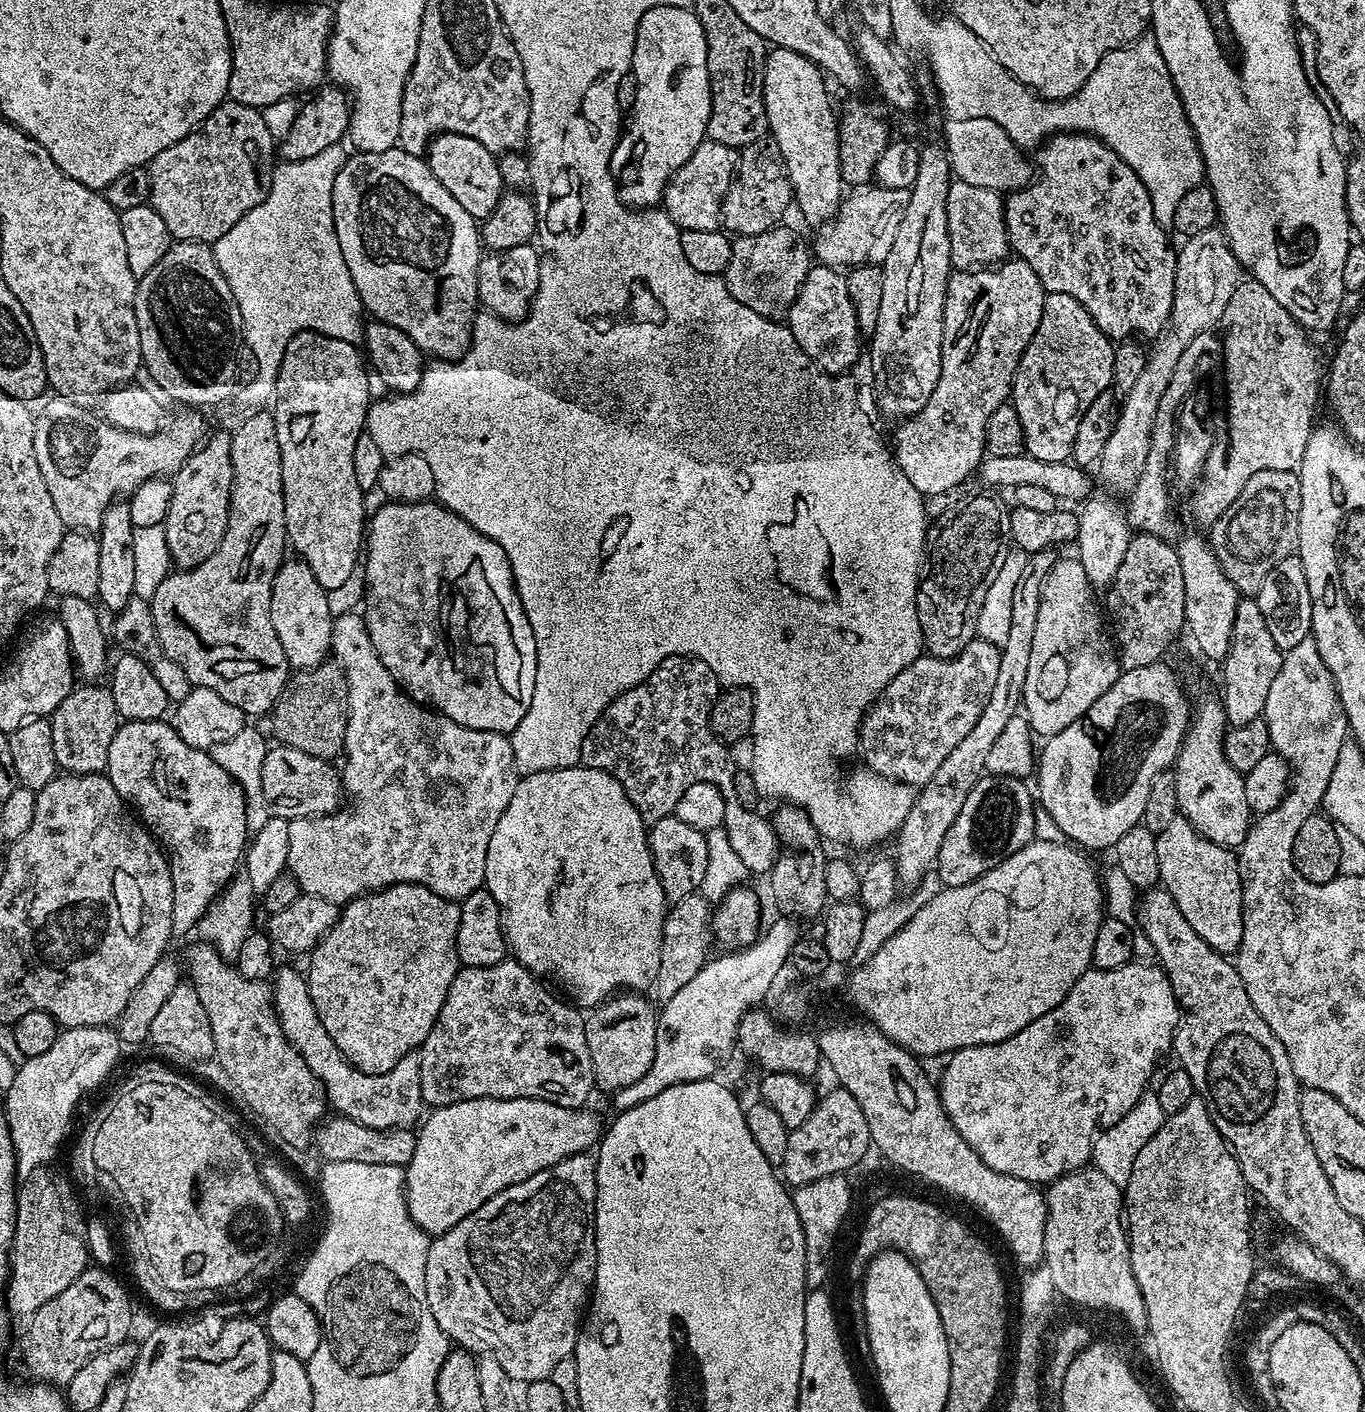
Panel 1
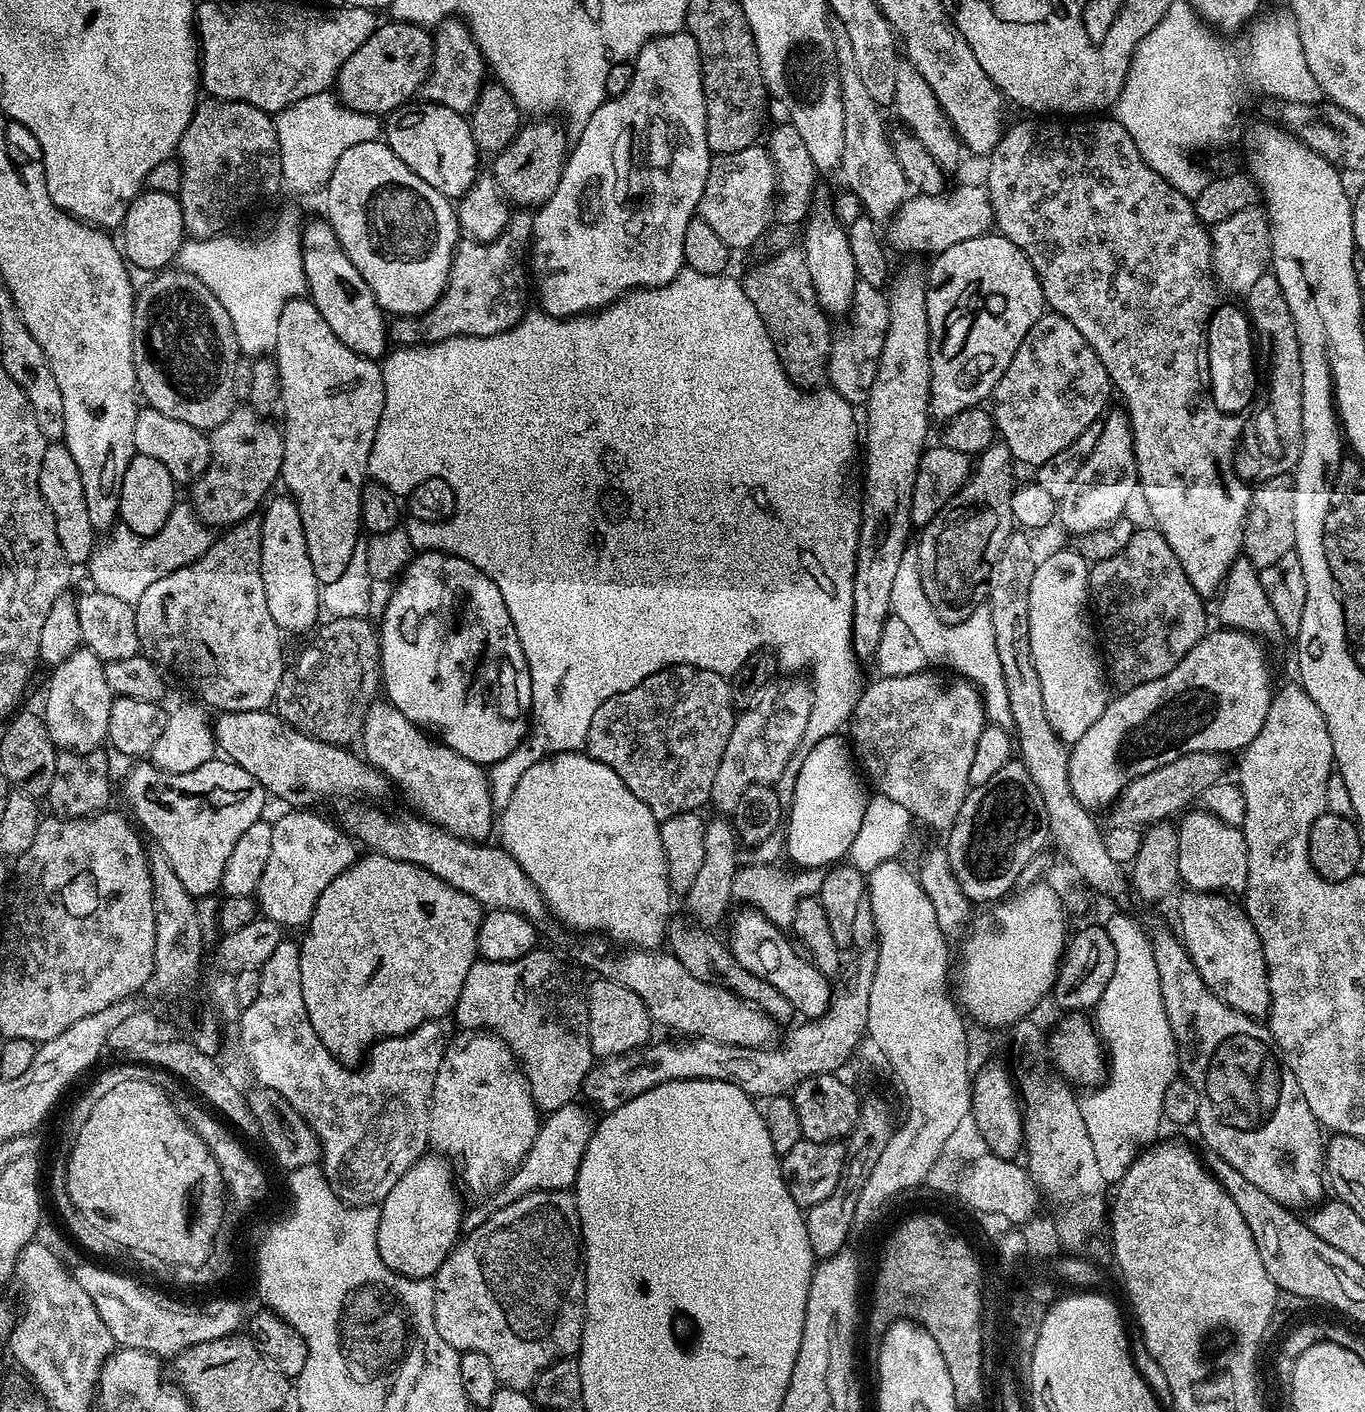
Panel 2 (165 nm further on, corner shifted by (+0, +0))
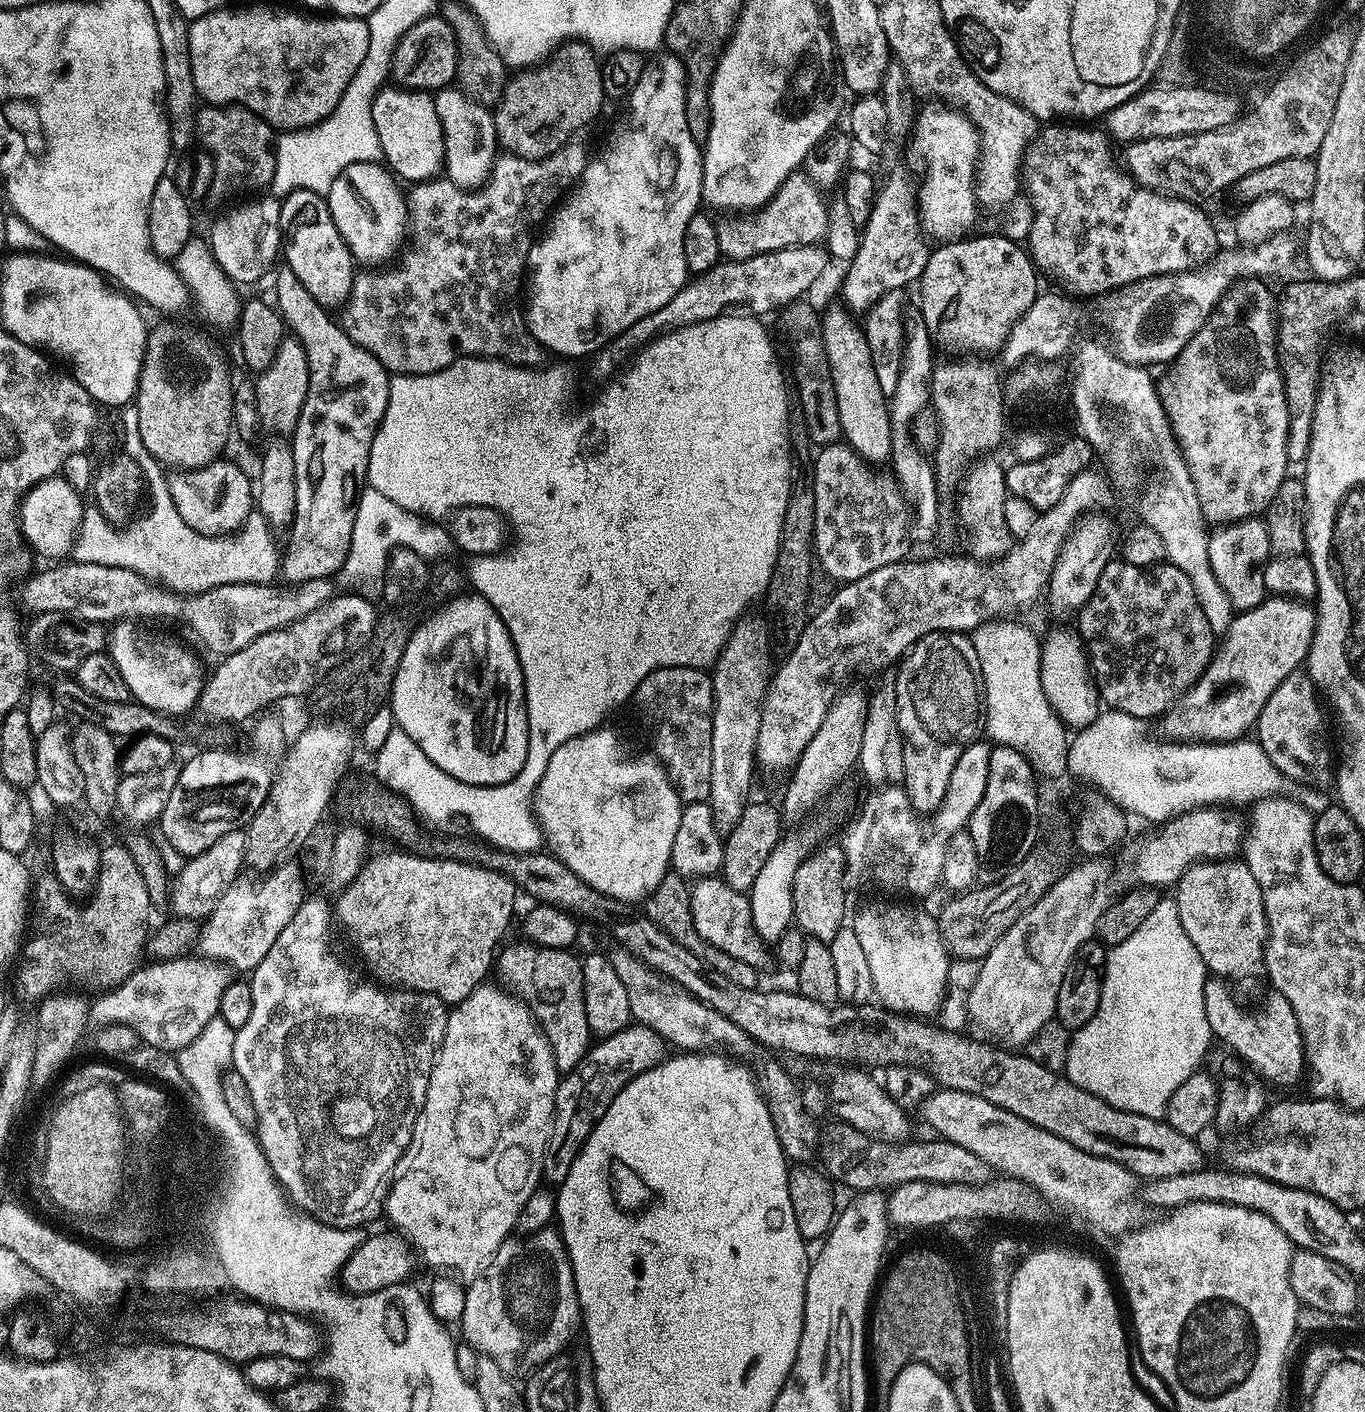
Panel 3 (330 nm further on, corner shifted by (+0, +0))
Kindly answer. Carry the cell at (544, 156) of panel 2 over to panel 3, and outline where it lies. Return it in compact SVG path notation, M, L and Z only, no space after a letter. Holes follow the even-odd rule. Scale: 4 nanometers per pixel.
M566 40L543 64L517 71L509 79L504 93L494 105L499 147L513 156L541 160L569 143L575 137L572 136L575 132L582 131L599 114L604 103L606 97L602 90L602 64L597 53L583 40Z

